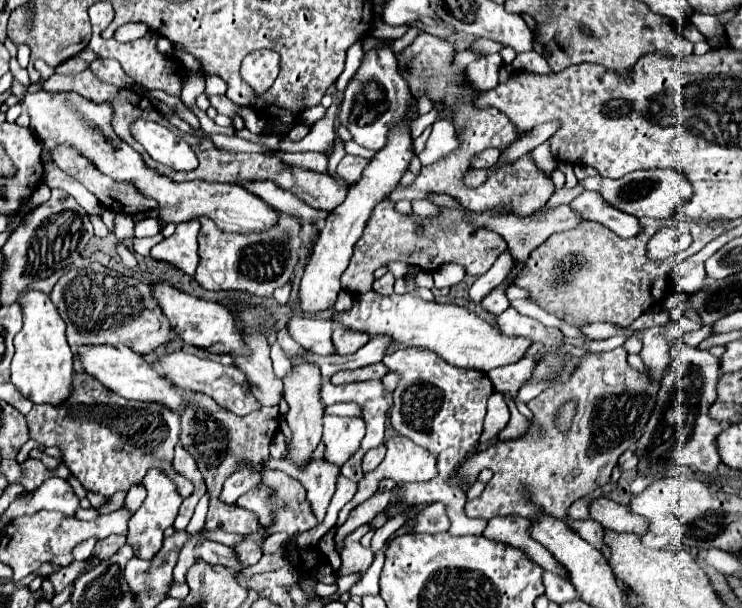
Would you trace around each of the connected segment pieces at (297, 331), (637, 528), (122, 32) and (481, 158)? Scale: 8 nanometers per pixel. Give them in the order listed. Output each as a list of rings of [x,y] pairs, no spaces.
[[[294,316],[288,322],[288,330],[292,338],[304,350],[310,350],[320,356],[336,354],[334,344],[332,344],[332,328],[334,328],[334,322],[314,320],[314,318],[304,318],[304,316]]]
[[[598,498],[590,504],[590,516],[598,520],[606,530],[616,534],[636,534],[638,538],[648,534],[648,520],[630,512],[628,506],[612,502],[608,498]]]
[[[124,24],[114,34],[114,40],[118,40],[118,42],[132,42],[132,40],[142,38],[146,32],[148,32],[146,26],[140,26],[140,24]]]
[[[490,148],[490,150],[484,150],[482,154],[478,154],[472,164],[474,164],[474,168],[490,168],[498,162],[498,156],[500,156],[500,152],[496,148]]]

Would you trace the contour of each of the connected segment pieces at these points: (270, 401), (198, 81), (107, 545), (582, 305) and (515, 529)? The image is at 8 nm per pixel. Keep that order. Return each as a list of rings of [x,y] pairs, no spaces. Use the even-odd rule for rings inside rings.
[[[258,332],[244,334],[244,342],[248,342],[252,356],[236,358],[236,364],[240,364],[240,370],[244,370],[244,374],[248,374],[252,394],[256,394],[256,398],[260,398],[264,406],[278,406],[284,398],[284,390],[282,380],[272,370],[270,346],[266,336]]]
[[[187,72],[185,76],[186,80],[180,99],[186,106],[192,106],[195,105],[196,98],[205,92],[205,80],[195,72]]]
[[[106,536],[104,540],[98,540],[94,550],[92,550],[92,556],[90,558],[98,558],[98,560],[108,560],[120,546],[126,544],[126,536]]]
[[[668,218],[668,220],[640,220],[644,230],[640,236],[626,240],[616,236],[612,230],[600,226],[598,222],[580,222],[576,228],[552,234],[542,246],[532,252],[528,258],[528,266],[520,278],[516,278],[516,286],[526,288],[530,298],[546,308],[548,312],[556,314],[564,322],[578,326],[588,322],[610,322],[616,326],[628,326],[638,316],[642,316],[652,304],[664,302],[670,294],[668,278],[674,268],[688,256],[702,250],[710,240],[726,232],[724,226],[710,228],[708,224],[688,222],[684,218]],[[662,226],[686,226],[692,230],[692,246],[682,254],[666,260],[650,260],[646,256],[648,240],[662,228]]]
[[[502,516],[502,518],[494,518],[488,522],[486,530],[484,530],[484,536],[490,538],[490,540],[496,540],[496,542],[504,542],[504,544],[510,544],[514,548],[520,548],[522,552],[528,552],[528,558],[540,568],[544,570],[550,570],[550,572],[556,572],[564,578],[568,578],[566,570],[552,558],[550,552],[544,552],[540,542],[536,542],[534,538],[530,538],[530,518],[518,518],[518,516]]]

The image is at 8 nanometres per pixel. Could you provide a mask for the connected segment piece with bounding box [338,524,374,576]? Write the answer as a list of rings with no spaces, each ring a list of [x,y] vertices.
[[[364,524],[364,526],[360,526],[358,530],[354,530],[348,538],[346,538],[346,542],[344,542],[344,550],[342,550],[342,568],[340,568],[340,576],[344,576],[344,574],[352,574],[352,572],[366,572],[368,570],[368,566],[372,564],[372,558],[374,558],[374,554],[372,554],[372,550],[370,548],[364,548],[362,544],[360,544],[360,538],[366,534],[370,530],[370,526],[368,524]]]

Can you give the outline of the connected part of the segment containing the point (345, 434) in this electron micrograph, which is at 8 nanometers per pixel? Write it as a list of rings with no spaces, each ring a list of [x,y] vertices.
[[[326,416],[324,436],[326,446],[324,460],[336,466],[344,466],[354,456],[354,446],[360,446],[364,438],[364,420],[348,416]]]

